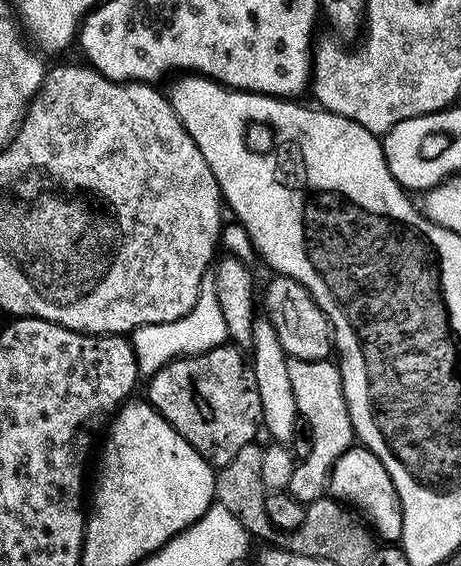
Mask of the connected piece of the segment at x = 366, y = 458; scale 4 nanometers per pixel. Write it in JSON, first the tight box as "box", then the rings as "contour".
{"box":[327,444,402,543],"contour":[[[353,444],[349,450],[342,452],[342,456],[338,456],[332,469],[327,493],[335,501],[343,502],[353,511],[359,512],[363,521],[379,537],[380,534],[384,537],[385,543],[399,543],[402,536],[402,508],[398,500],[398,492],[390,480],[390,472],[386,472],[382,460],[378,460],[374,452],[364,449],[360,444]]]}

